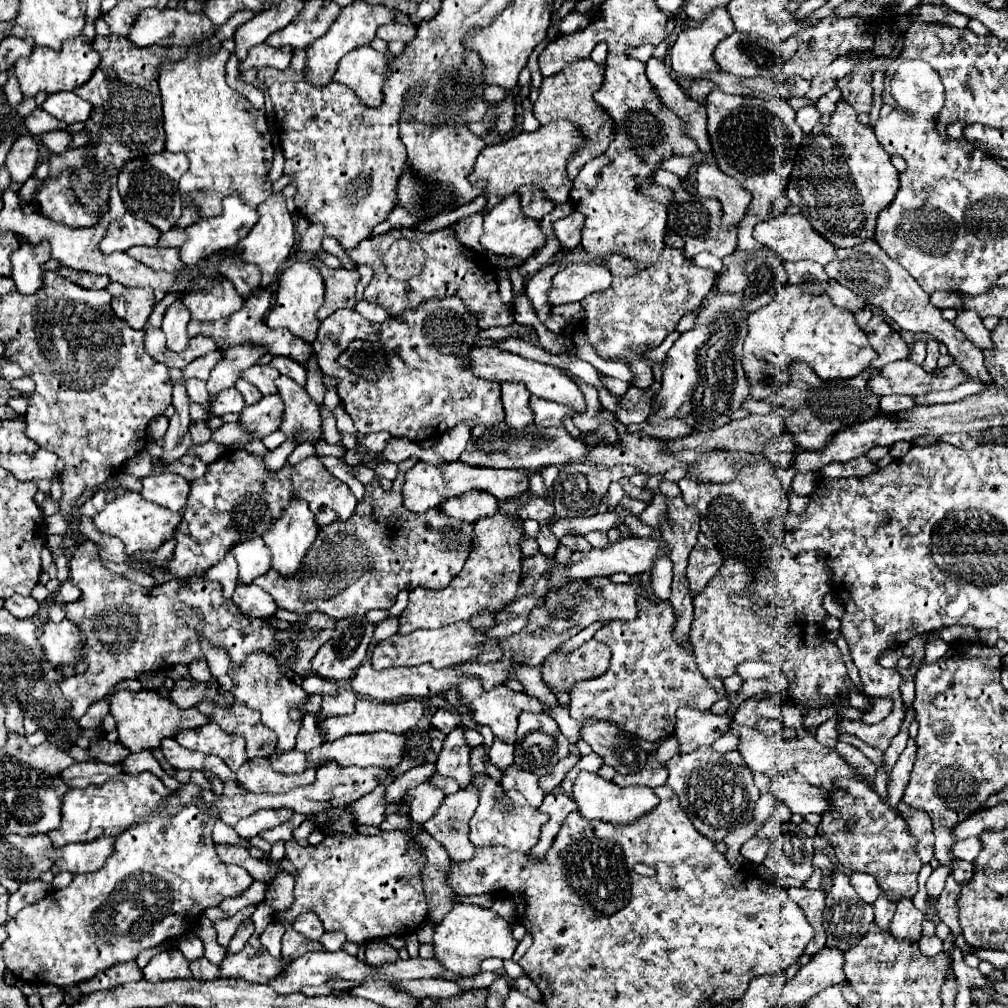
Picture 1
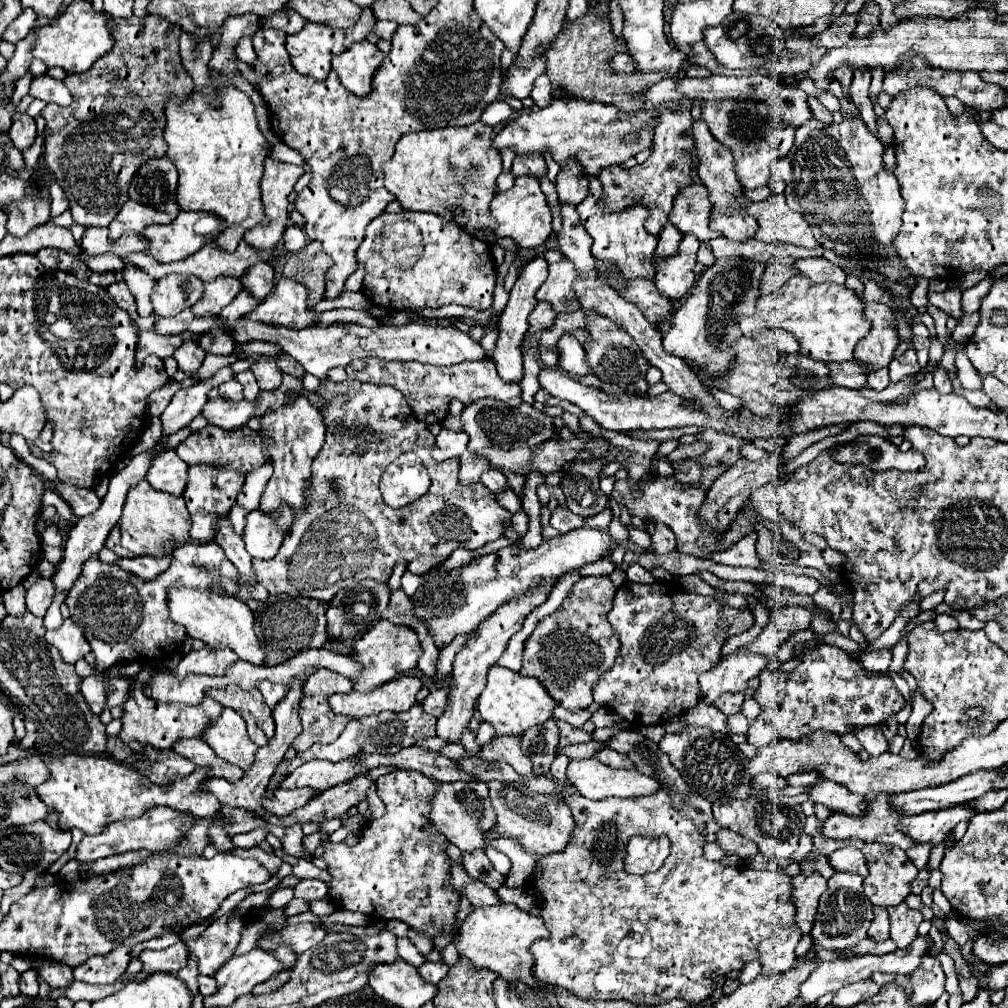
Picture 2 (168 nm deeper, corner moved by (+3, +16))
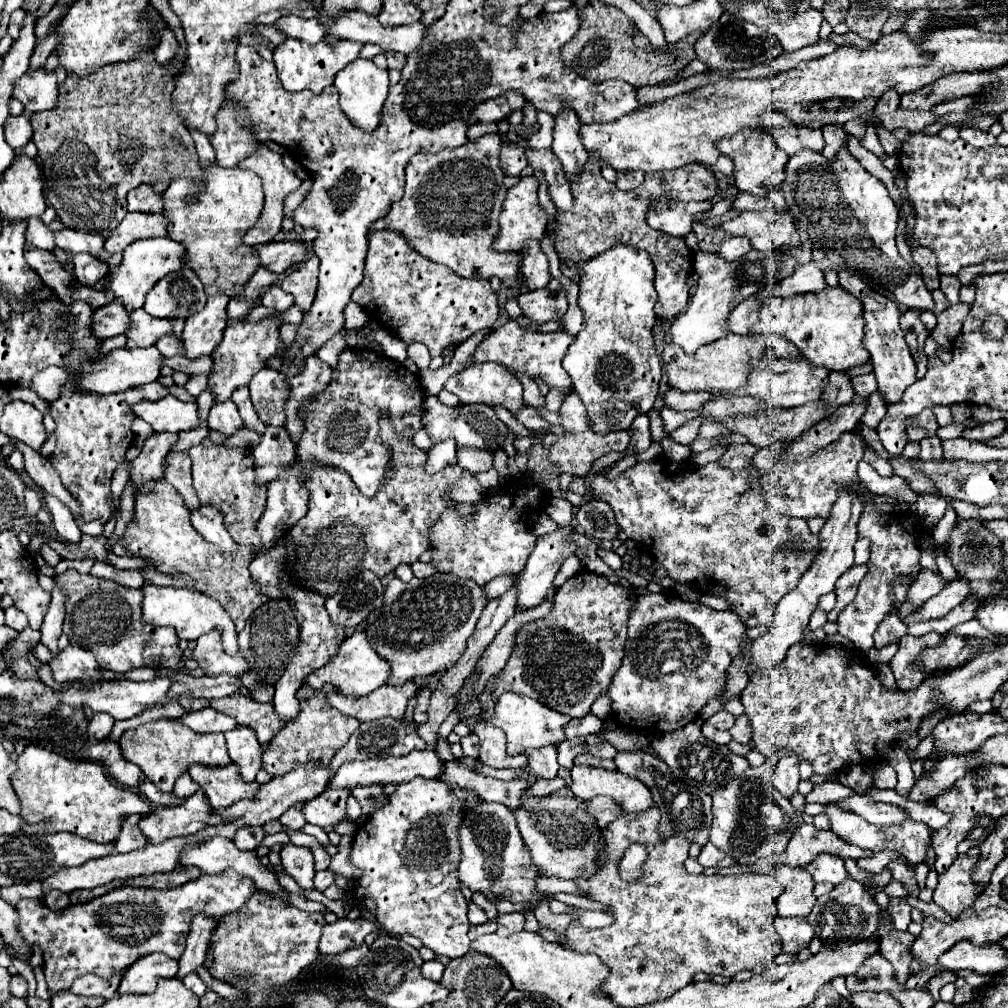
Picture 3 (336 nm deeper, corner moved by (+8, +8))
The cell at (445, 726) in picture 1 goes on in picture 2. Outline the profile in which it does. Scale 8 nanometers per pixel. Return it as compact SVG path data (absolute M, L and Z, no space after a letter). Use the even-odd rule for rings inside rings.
M433 690L425 700L423 700L423 708L425 712L429 712L431 716L439 718L445 712L447 706L447 690Z

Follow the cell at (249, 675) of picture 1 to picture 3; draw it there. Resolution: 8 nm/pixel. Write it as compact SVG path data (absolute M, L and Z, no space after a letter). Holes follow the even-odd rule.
M150 582L142 584L142 592L144 592L144 600L142 600L142 622L144 624L152 624L152 626L174 626L178 632L178 638L182 640L198 640L202 634L220 628L222 630L222 638L230 638L230 644L226 644L226 650L234 650L234 640L238 638L238 632L234 628L232 618L228 616L228 612L224 610L224 606L216 600L212 600L210 596L196 592L196 590L188 590L188 588L174 588L174 586L154 586Z

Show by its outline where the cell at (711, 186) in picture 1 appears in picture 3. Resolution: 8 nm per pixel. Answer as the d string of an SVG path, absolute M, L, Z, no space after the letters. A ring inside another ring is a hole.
M730 238L730 240L724 240L724 244L720 244L720 256L728 262L734 262L742 258L750 248L752 246L748 238Z

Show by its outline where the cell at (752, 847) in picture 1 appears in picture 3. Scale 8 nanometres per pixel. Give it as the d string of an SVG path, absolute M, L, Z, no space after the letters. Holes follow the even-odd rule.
M706 844L698 856L698 862L704 866L704 868L728 868L728 866L734 866L734 860L732 856L728 856L726 852L720 852L714 844Z

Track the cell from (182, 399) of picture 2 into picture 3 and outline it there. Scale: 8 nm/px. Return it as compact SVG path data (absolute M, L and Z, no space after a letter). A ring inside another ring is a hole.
M160 432L160 434L152 434L142 452L138 454L136 460L132 460L130 470L128 470L128 478L132 482L132 494L138 496L144 488L146 482L150 480L162 480L164 476L164 458L170 452L170 448L176 444L178 434L170 434L170 432Z

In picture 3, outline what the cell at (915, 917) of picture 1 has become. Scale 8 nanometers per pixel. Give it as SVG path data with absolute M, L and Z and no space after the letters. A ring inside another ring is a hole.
M882 916L878 932L882 936L880 942L880 954L894 966L896 982L904 984L910 976L910 960L912 960L912 942L914 936L910 932L898 932L892 926L892 920Z

